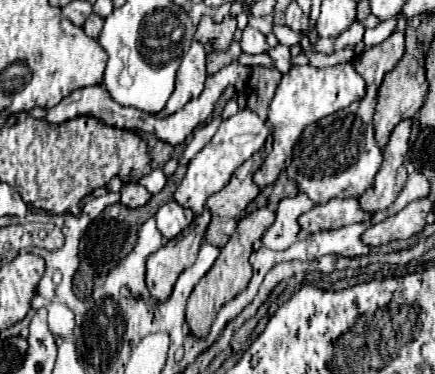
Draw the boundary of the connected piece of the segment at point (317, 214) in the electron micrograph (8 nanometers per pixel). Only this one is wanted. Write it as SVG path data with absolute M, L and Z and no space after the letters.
M331 199L325 205L315 205L311 211L299 217L299 225L303 233L317 233L327 229L339 229L351 223L369 221L371 213L365 213L359 207L357 199Z

